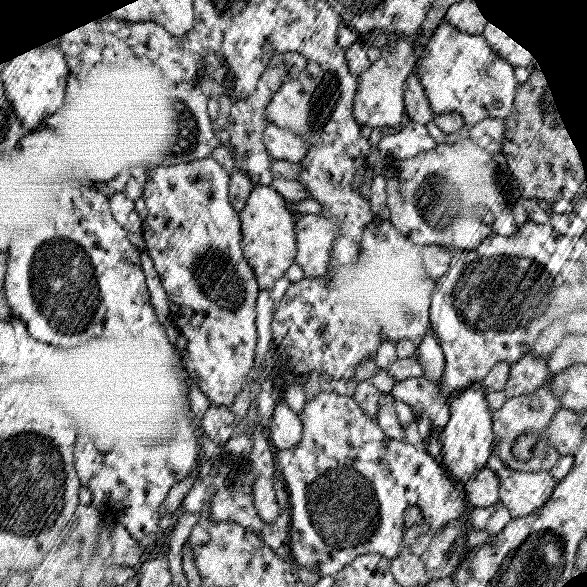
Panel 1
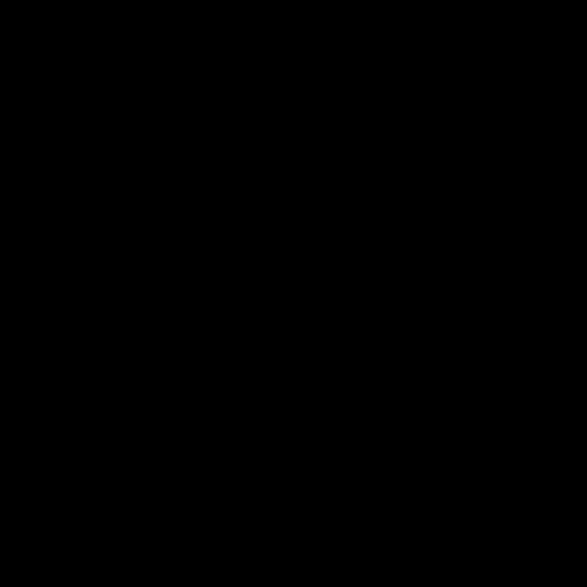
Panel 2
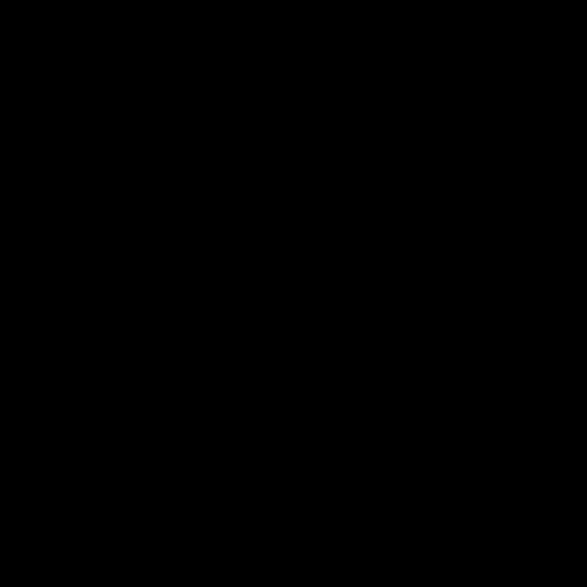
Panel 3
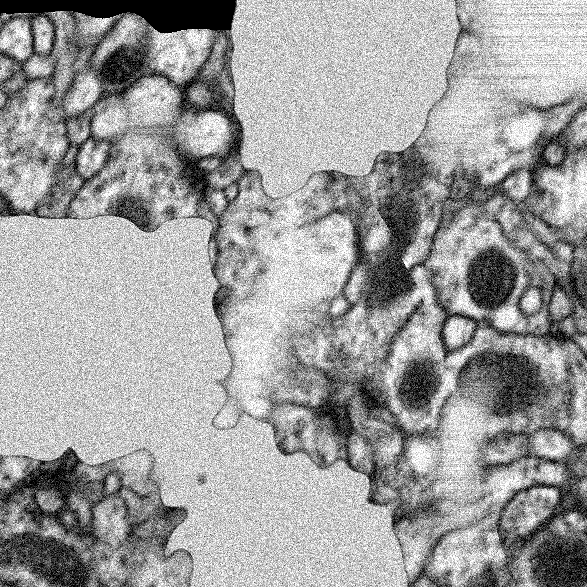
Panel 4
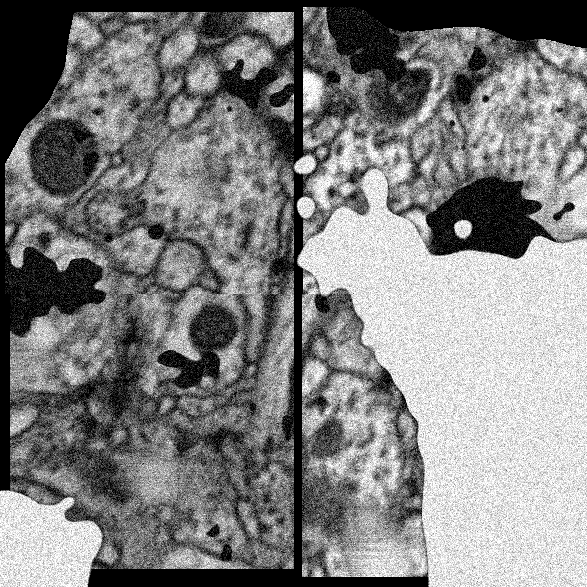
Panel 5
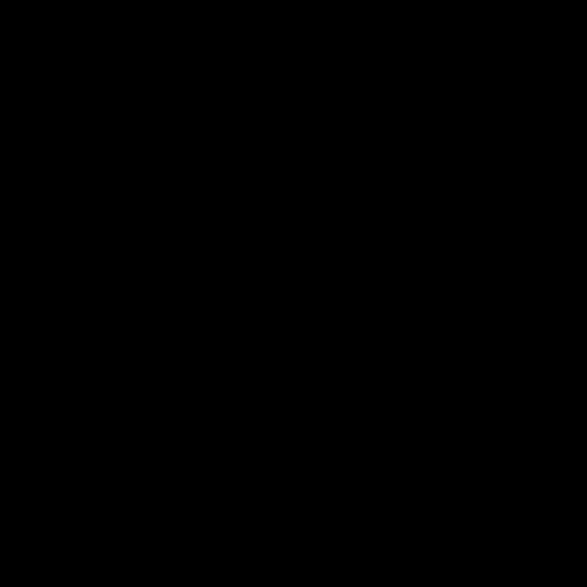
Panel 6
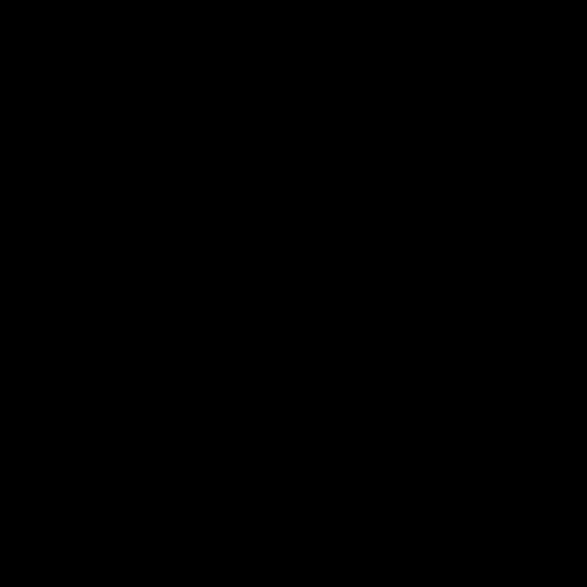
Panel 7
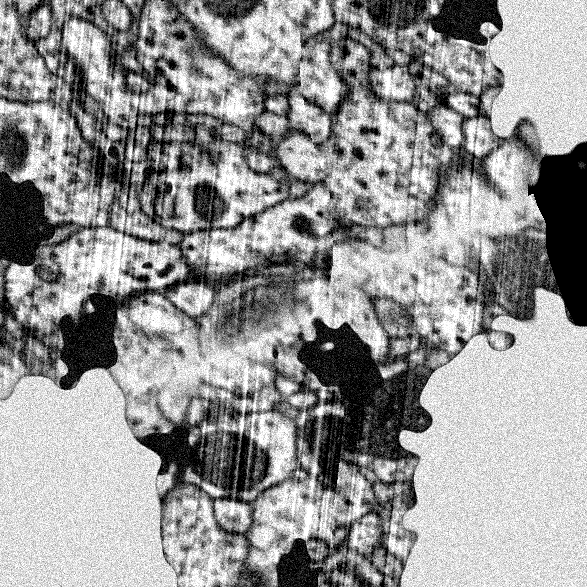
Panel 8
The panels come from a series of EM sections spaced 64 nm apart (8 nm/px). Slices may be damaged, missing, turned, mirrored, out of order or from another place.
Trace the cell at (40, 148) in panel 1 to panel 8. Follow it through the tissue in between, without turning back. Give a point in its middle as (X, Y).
(513, 170)

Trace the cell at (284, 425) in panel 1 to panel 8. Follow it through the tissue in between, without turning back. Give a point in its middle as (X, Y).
(194, 299)

